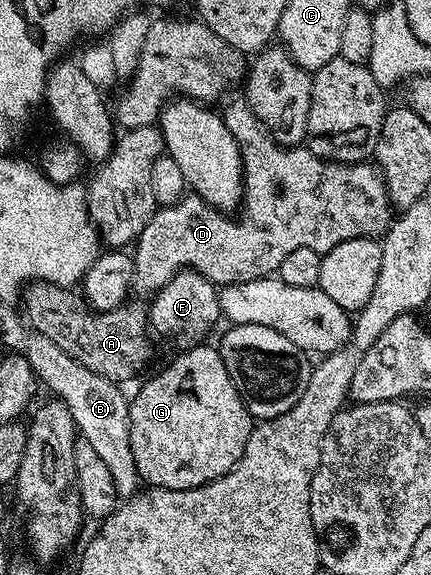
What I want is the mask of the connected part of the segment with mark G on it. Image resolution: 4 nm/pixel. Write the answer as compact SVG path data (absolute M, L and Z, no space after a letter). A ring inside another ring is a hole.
M193 345L178 357L174 363L169 363L154 379L149 379L137 391L137 396L132 396L129 405L129 428L131 429L131 453L135 457L135 467L141 475L142 480L150 488L162 487L163 489L171 489L172 491L182 491L183 489L191 489L192 487L202 487L204 483L215 481L219 477L223 477L232 467L239 461L239 457L243 457L243 449L247 449L247 441L251 437L255 426L255 420L250 415L249 410L245 408L245 399L242 392L238 391L237 386L231 381L231 377L227 373L227 365L223 365L220 350L216 346L205 347L206 345Z

